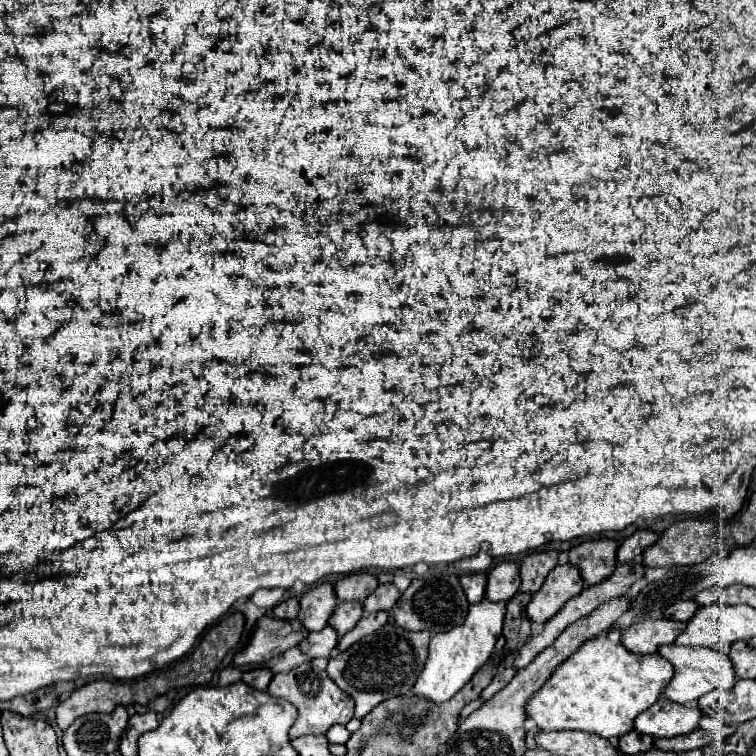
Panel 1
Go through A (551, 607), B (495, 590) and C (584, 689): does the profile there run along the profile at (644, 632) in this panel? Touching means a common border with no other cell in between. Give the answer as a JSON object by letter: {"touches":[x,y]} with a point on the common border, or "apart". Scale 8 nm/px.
{"A":"apart","B":"apart","C":{"touches":[636,653]}}

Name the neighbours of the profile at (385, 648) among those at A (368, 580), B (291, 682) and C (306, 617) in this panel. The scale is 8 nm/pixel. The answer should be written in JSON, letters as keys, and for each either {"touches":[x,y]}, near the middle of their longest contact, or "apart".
{"A":"apart","B":{"touches":[342,690]},"C":"apart"}

